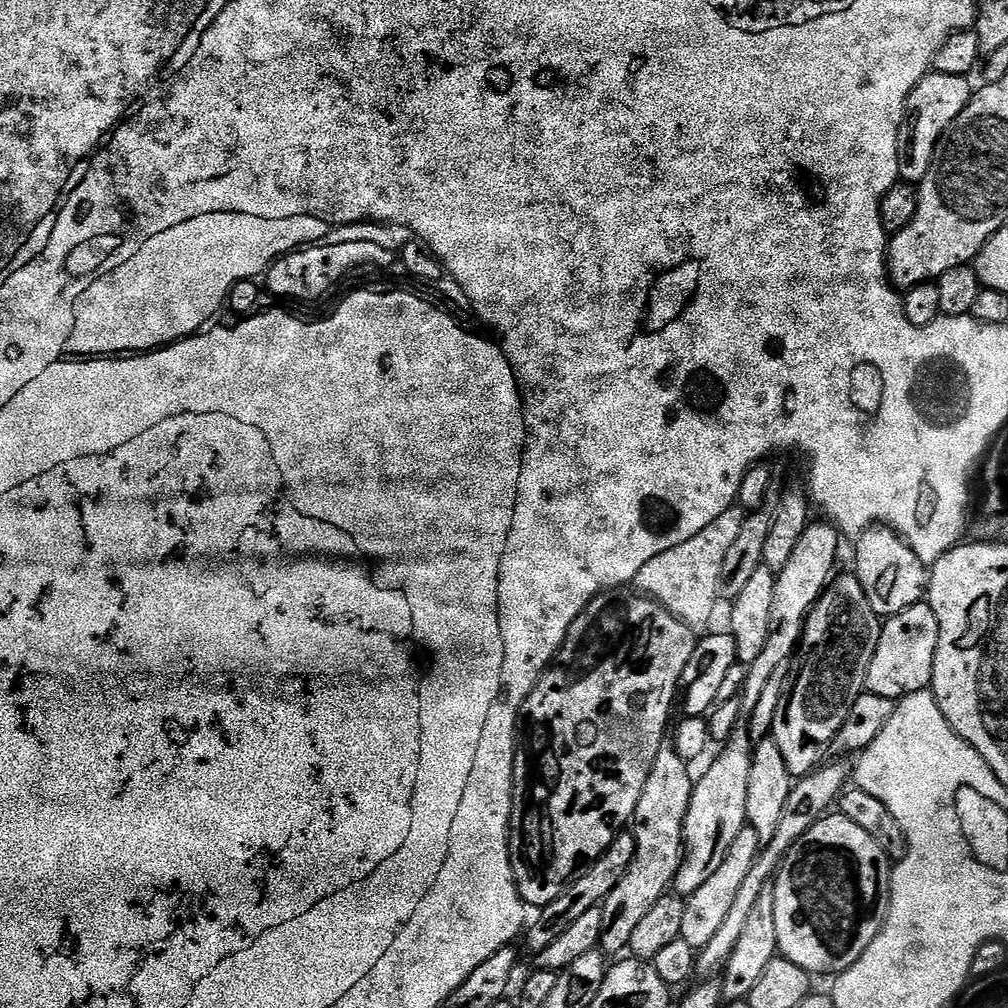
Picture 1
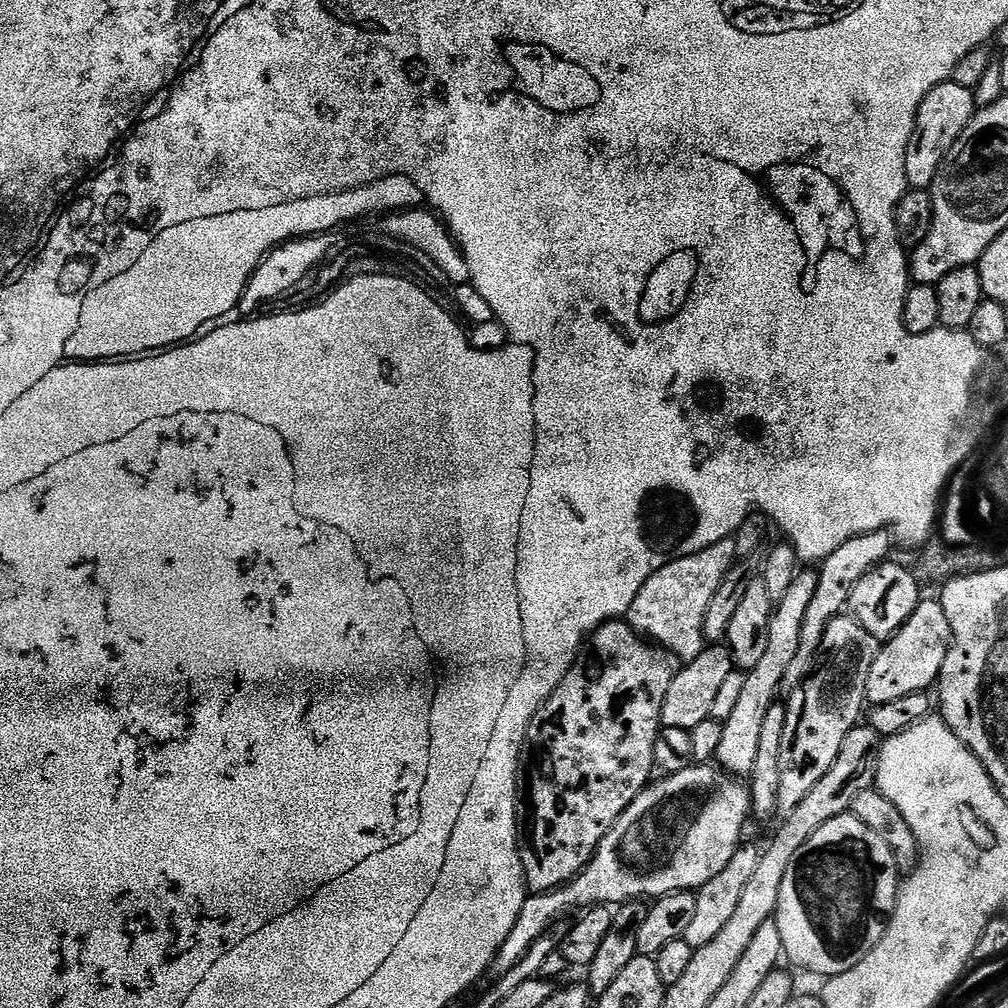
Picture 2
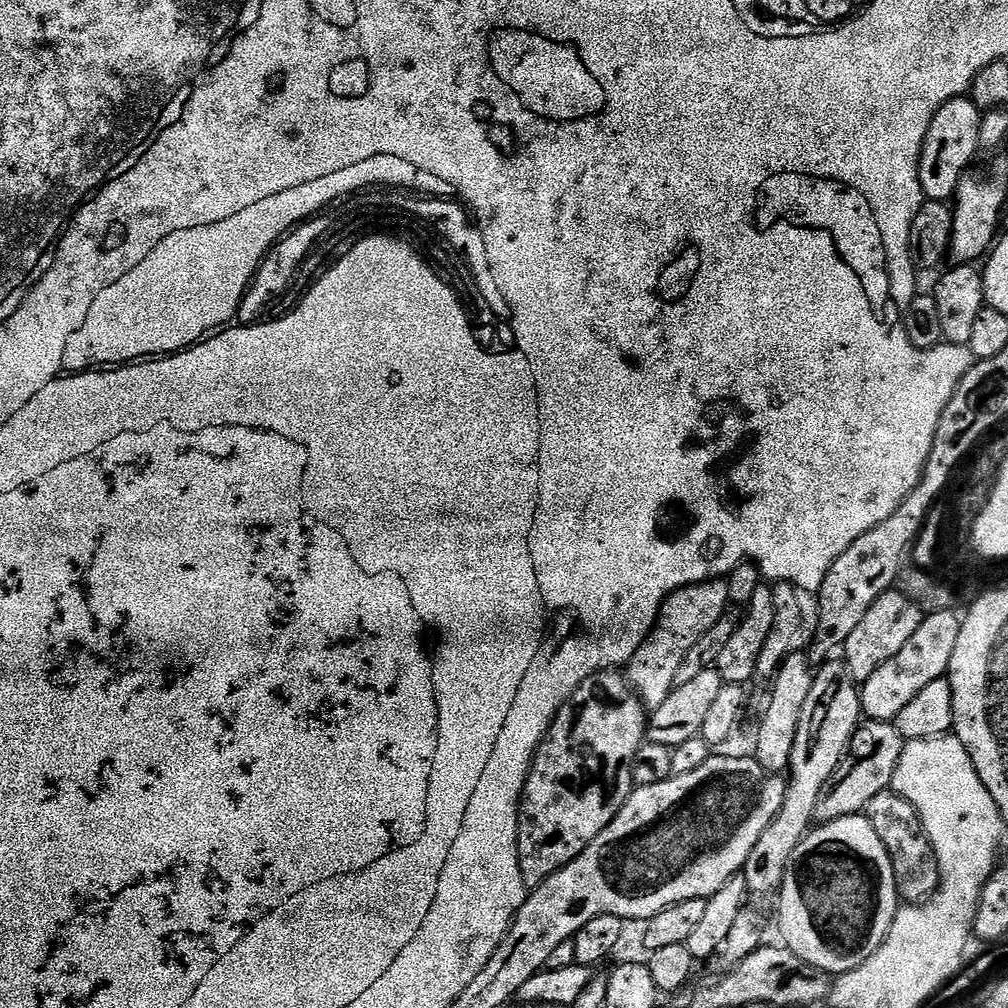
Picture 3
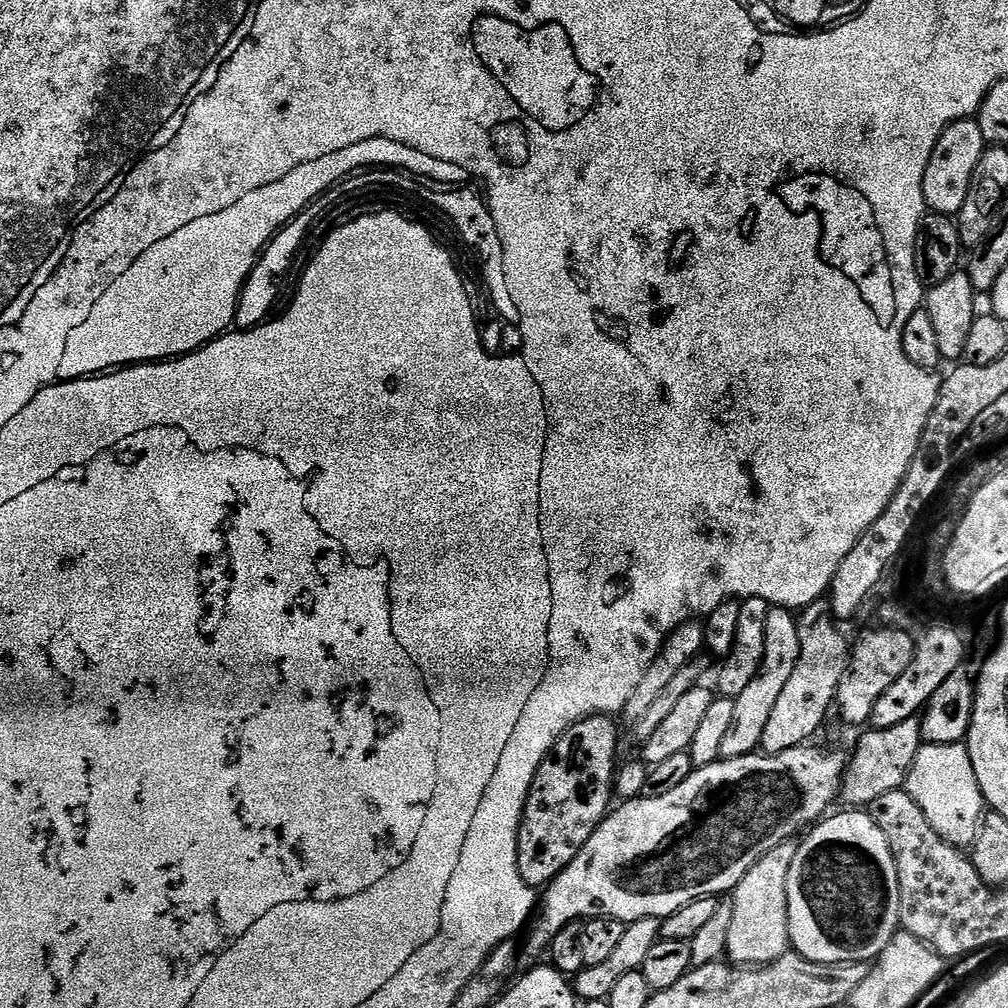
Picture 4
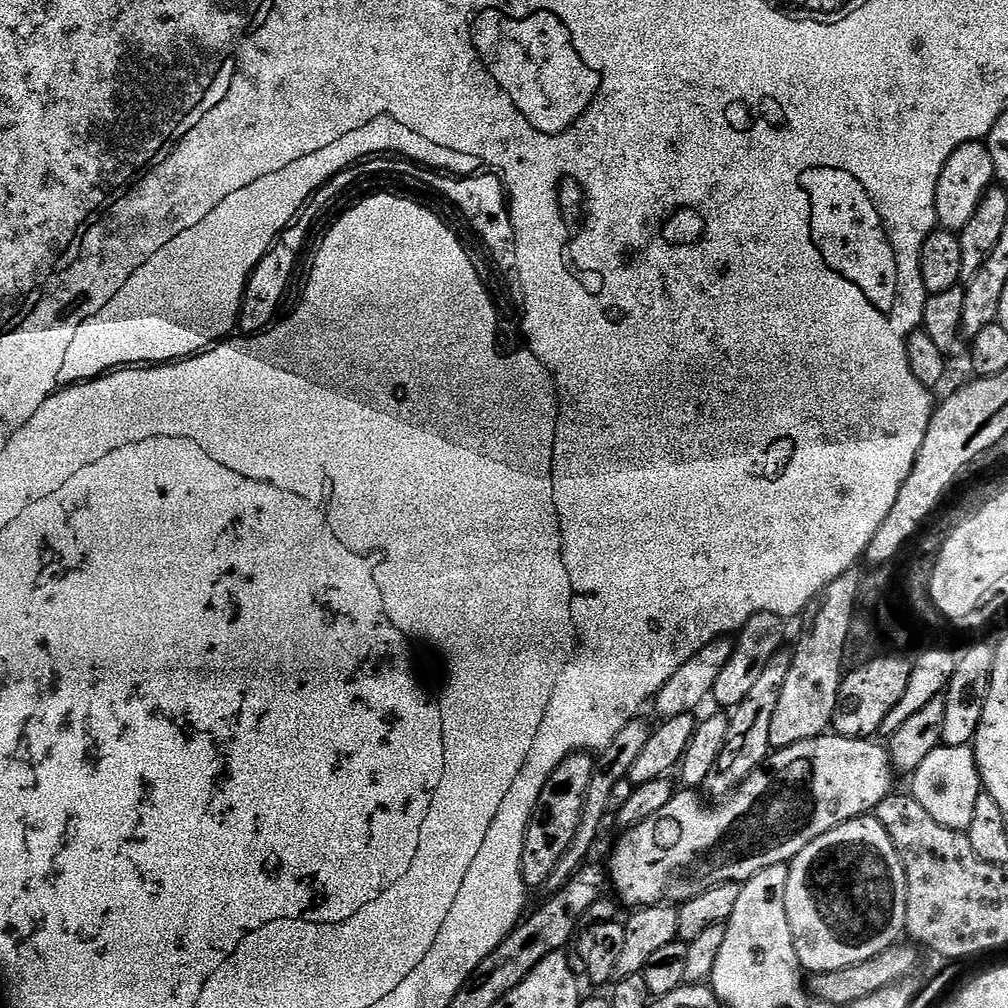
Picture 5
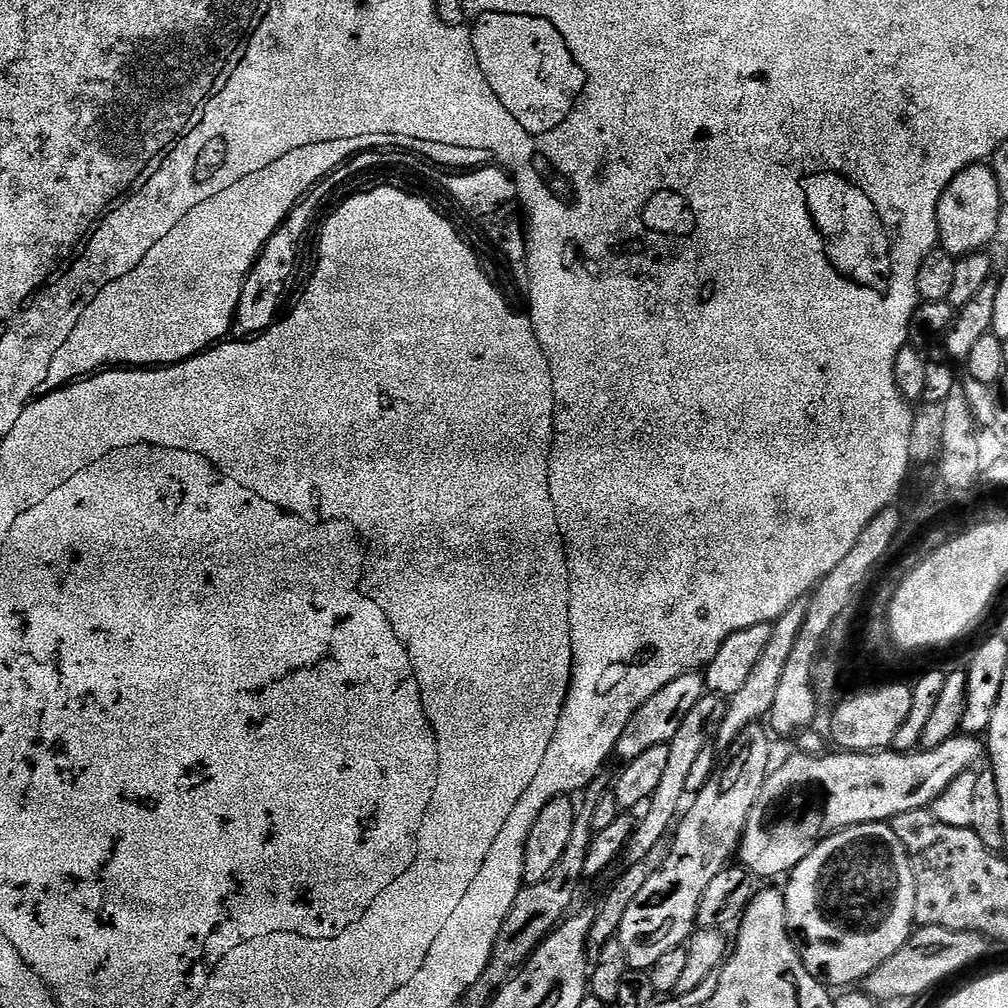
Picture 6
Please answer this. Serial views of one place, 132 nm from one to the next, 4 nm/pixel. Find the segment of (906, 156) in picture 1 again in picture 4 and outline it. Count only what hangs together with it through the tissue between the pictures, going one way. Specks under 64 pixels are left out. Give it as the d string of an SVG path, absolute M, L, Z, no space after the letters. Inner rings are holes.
M969 118L949 124L948 128L938 138L934 146L934 154L930 154L930 162L926 166L926 178L922 182L924 191L924 203L937 216L955 217L962 210L966 202L966 196L971 190L971 178L978 167L979 159L983 157L986 149L986 141L980 129L979 119Z

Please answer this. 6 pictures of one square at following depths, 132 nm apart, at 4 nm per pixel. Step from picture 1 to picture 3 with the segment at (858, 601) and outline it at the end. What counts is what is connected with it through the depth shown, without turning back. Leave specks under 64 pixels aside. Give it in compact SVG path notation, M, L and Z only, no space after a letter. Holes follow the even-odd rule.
M824 666L812 681L810 694L806 696L806 706L802 708L802 718L794 738L794 750L790 773L792 780L787 781L786 795L782 810L772 823L769 834L754 846L752 859L744 866L743 877L747 887L756 892L768 892L777 887L784 879L784 870L790 859L790 844L784 839L799 826L800 820L813 815L818 798L824 793L828 779L836 772L852 743L852 736L862 723L860 693L854 687L847 671Z

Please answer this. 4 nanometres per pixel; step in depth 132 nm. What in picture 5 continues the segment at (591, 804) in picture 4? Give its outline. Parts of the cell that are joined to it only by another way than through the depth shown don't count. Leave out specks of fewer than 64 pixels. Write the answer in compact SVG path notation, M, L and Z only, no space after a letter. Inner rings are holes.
M573 752L556 767L554 774L550 774L538 798L524 839L522 874L529 889L536 890L539 884L547 885L554 866L558 866L558 858L562 858L562 854L566 854L566 846L574 842L574 830L578 830L578 822L582 818L582 802L590 787L593 763L593 757L589 753Z

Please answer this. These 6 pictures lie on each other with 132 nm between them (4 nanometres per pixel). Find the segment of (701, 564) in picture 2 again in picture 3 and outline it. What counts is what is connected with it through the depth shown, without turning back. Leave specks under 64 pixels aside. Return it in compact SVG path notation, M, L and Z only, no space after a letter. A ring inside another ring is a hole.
M723 579L687 584L664 599L648 637L626 666L626 679L633 692L640 698L645 709L654 710L666 702L677 683L676 675L688 656L688 651L698 648L700 639L705 638L716 623L724 616L730 597L728 584Z

